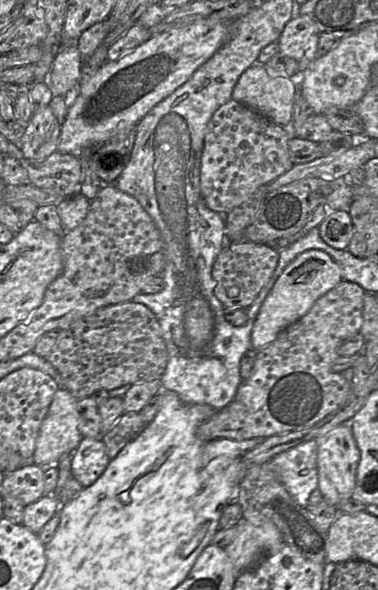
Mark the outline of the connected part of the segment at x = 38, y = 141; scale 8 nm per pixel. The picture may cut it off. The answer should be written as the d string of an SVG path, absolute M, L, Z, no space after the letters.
M49 106L35 112L18 145L23 157L43 161L56 152L61 126Z

